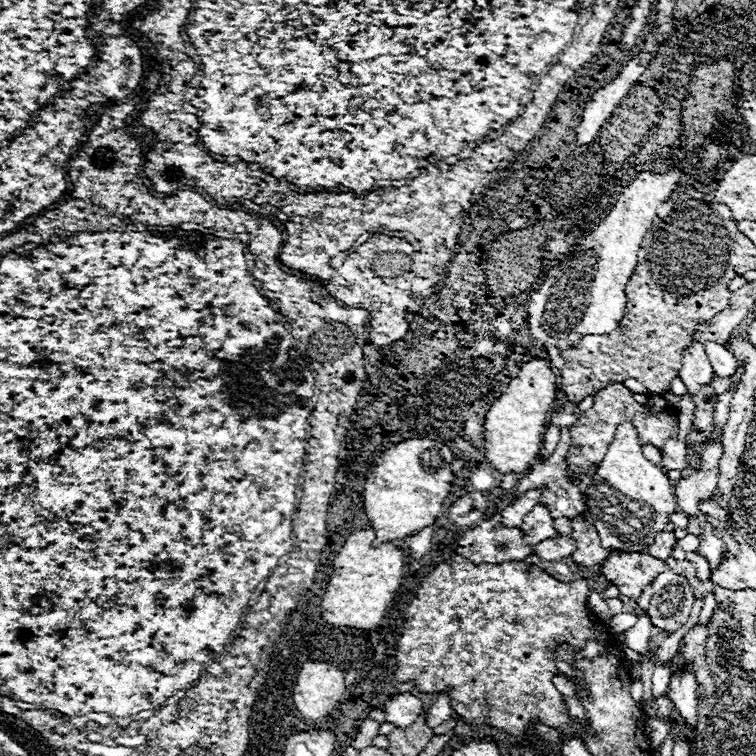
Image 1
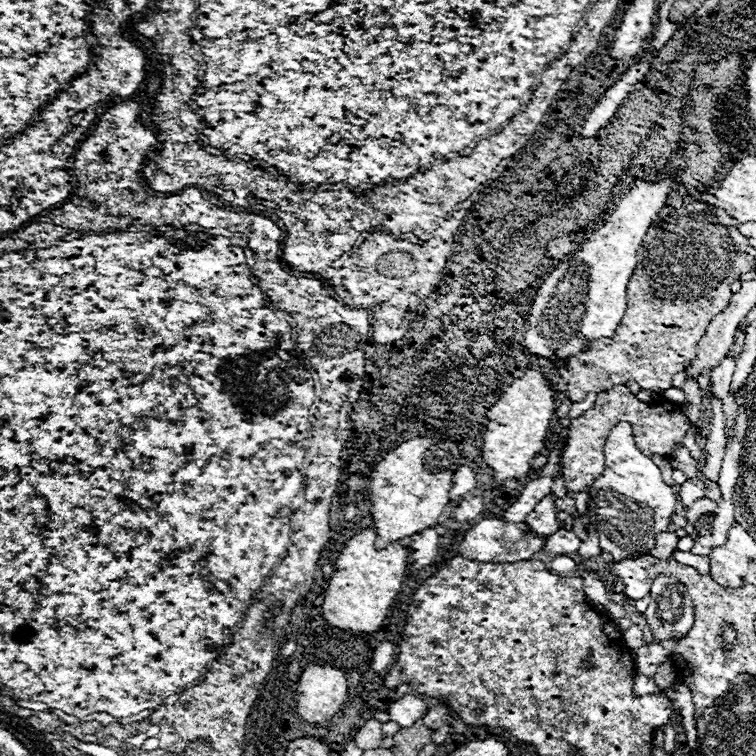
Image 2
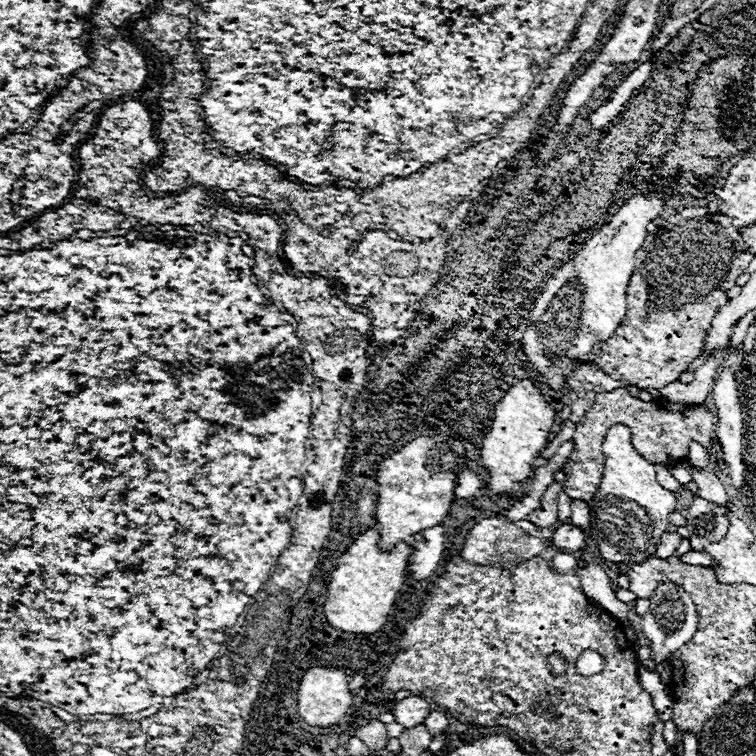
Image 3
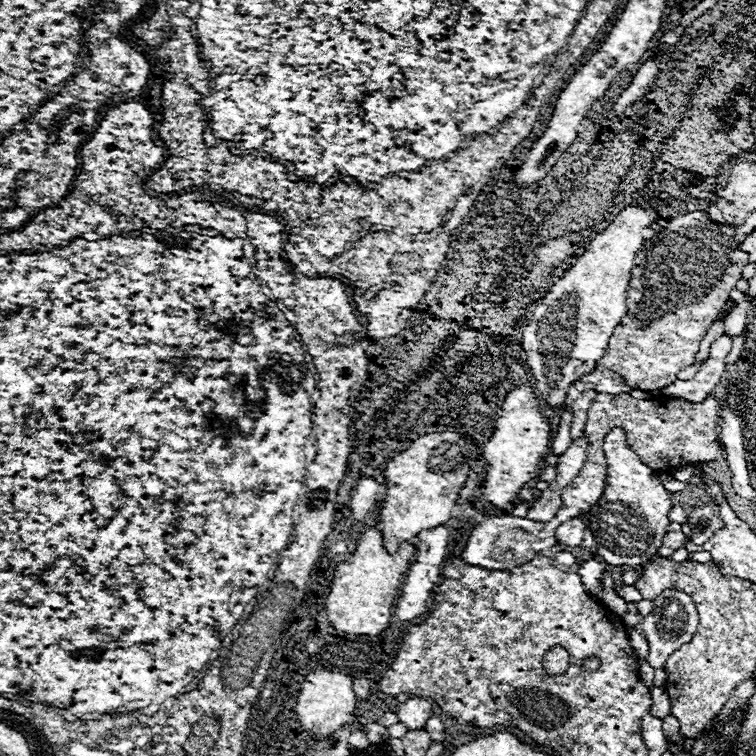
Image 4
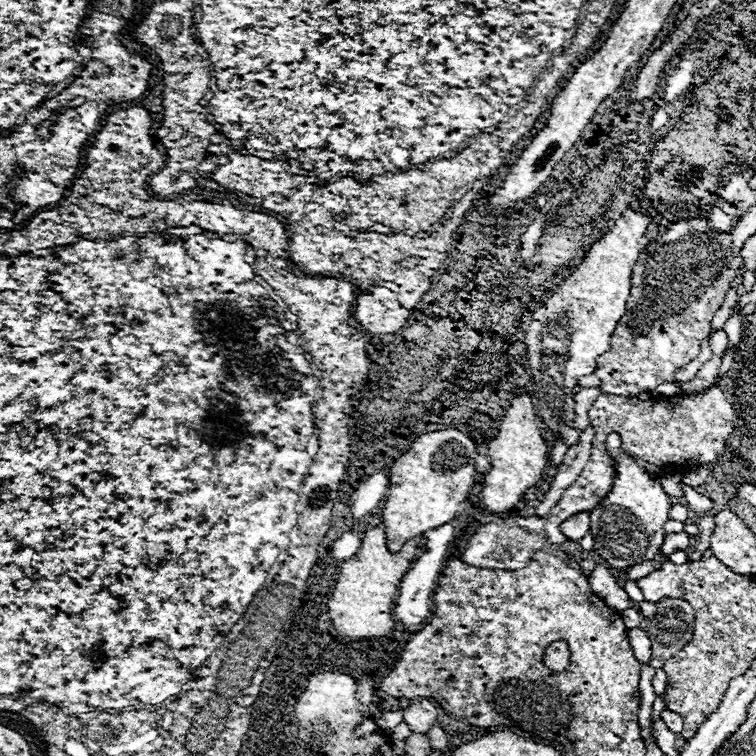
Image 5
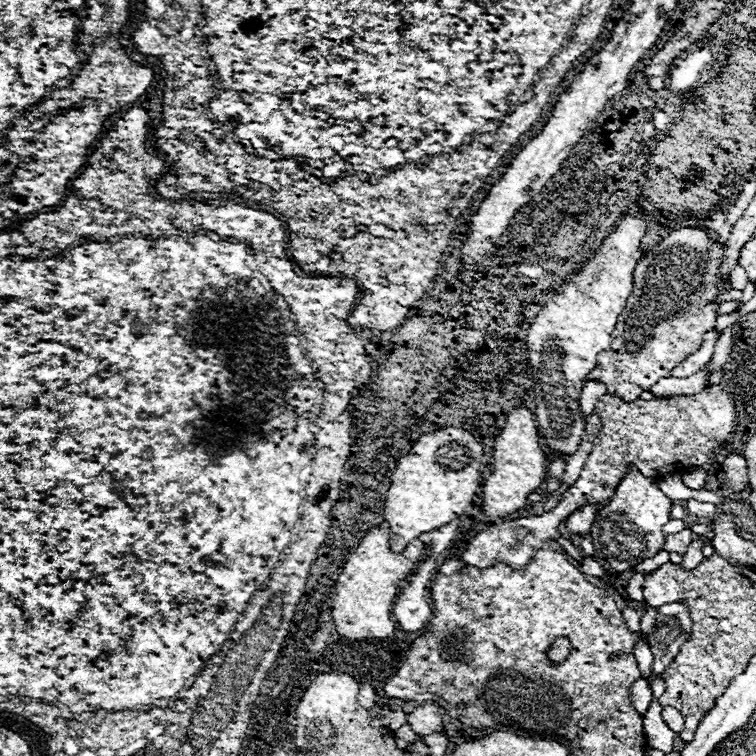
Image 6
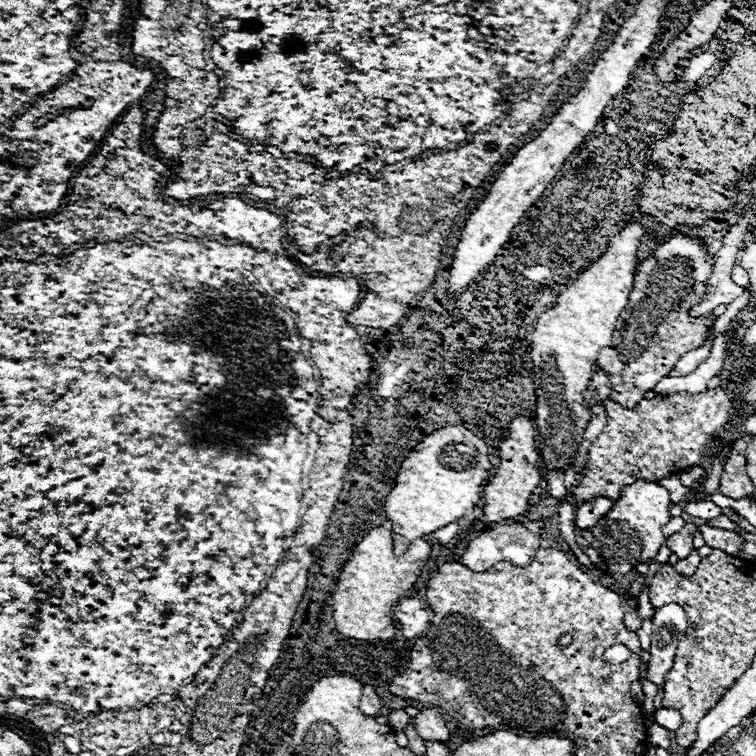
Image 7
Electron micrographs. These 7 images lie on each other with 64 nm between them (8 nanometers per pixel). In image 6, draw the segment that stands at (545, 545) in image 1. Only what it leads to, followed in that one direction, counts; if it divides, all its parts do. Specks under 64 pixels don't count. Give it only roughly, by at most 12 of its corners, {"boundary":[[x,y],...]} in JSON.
{"boundary":[[580,508],[566,520],[570,534],[588,534],[598,508]]}

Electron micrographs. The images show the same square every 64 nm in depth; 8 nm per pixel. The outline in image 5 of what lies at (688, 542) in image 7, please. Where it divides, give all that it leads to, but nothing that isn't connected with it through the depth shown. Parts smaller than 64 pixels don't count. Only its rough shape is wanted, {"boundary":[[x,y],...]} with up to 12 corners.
{"boundary":[[666,534],[660,554],[670,556],[686,550],[688,534]]}

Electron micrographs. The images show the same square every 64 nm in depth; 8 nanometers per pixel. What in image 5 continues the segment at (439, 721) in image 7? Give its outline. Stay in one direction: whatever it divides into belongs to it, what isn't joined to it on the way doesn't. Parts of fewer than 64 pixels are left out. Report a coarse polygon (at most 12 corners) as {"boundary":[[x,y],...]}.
{"boundary":[[426,698],[402,710],[412,732],[428,732],[438,720],[436,706]]}

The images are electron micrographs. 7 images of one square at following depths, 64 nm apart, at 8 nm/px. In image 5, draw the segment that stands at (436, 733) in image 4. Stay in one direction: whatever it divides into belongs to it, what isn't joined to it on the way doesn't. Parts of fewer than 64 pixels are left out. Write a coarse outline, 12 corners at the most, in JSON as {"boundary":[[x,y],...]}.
{"boundary":[[436,722],[428,730],[432,748],[448,746],[446,732]]}

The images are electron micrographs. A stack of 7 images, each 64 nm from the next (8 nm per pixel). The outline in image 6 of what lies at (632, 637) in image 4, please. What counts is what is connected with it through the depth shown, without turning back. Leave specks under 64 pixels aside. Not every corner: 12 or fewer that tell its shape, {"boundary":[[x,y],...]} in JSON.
{"boundary":[[640,631],[633,654],[641,676],[650,683],[653,654]]}

